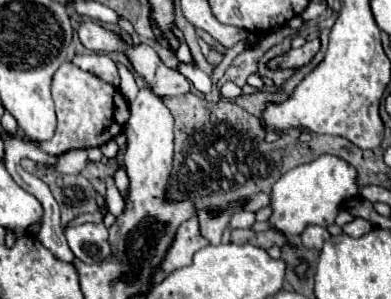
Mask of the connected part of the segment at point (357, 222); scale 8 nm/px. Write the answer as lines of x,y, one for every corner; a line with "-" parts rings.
356,217
354,221
350,221
350,223
346,223
342,227
344,233
350,235
350,237
362,237
362,235
368,233
372,228
371,223
366,219
362,219
362,217

